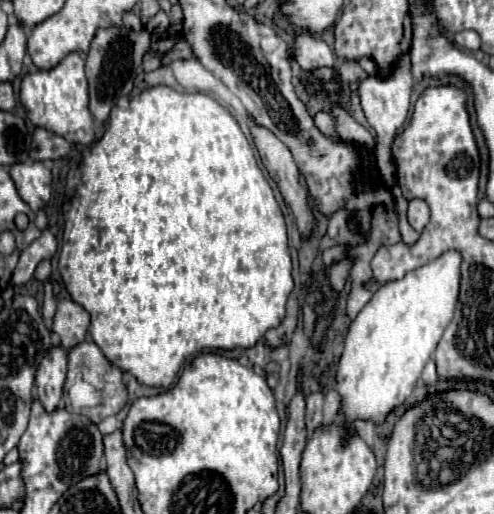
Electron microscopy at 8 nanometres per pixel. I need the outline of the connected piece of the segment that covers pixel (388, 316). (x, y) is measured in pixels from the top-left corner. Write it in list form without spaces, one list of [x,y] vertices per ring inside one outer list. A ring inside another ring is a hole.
[[[448,250],[436,260],[408,272],[402,280],[382,284],[356,316],[346,334],[336,372],[336,390],[342,396],[348,424],[356,418],[382,422],[390,410],[408,398],[454,316],[462,280],[460,264],[462,254]]]

